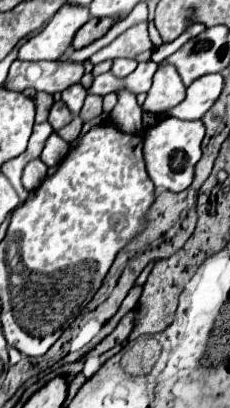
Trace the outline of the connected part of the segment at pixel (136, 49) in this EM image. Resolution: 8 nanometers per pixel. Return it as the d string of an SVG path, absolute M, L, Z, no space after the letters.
M141 22L129 30L125 30L115 40L115 48L101 48L101 62L109 58L133 58L137 62L145 62L151 58L153 44L147 34L147 22Z

